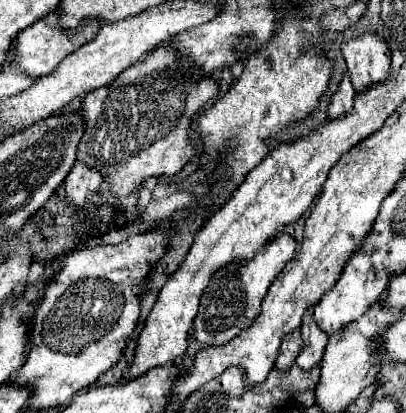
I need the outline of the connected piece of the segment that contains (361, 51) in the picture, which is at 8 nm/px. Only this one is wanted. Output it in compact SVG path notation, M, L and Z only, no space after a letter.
M374 34L346 40L342 44L342 54L356 94L362 94L390 76L390 50L386 42Z

